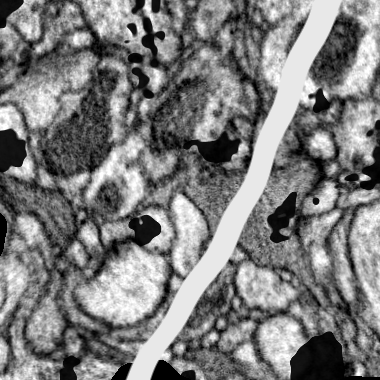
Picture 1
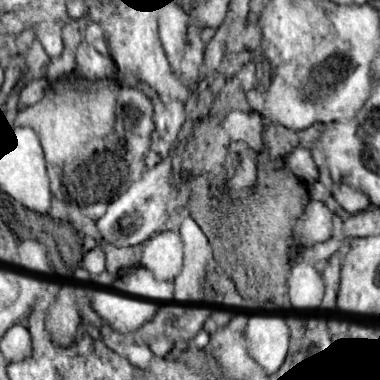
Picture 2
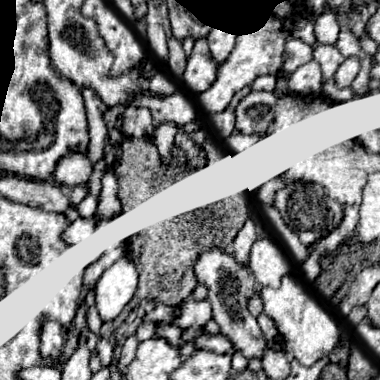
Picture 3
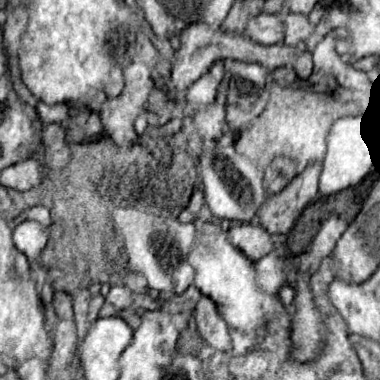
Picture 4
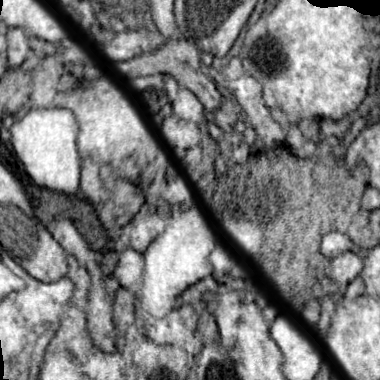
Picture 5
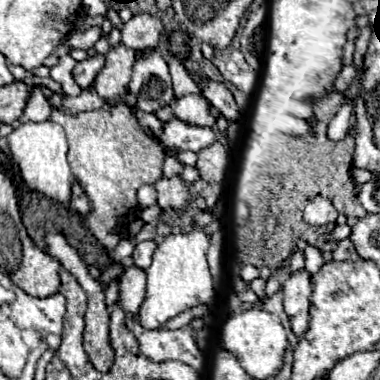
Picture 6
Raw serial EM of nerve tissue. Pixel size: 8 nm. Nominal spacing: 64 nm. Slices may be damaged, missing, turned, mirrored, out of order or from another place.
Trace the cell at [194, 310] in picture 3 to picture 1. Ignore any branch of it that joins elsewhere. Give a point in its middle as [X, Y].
[258, 287]

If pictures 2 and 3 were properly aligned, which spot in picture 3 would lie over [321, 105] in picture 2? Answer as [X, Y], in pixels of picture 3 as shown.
[93, 80]

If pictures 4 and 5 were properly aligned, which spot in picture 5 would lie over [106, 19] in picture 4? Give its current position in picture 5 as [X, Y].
[277, 37]

